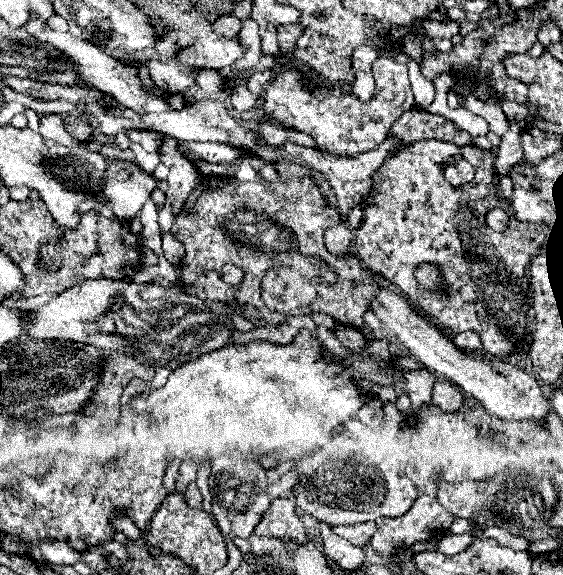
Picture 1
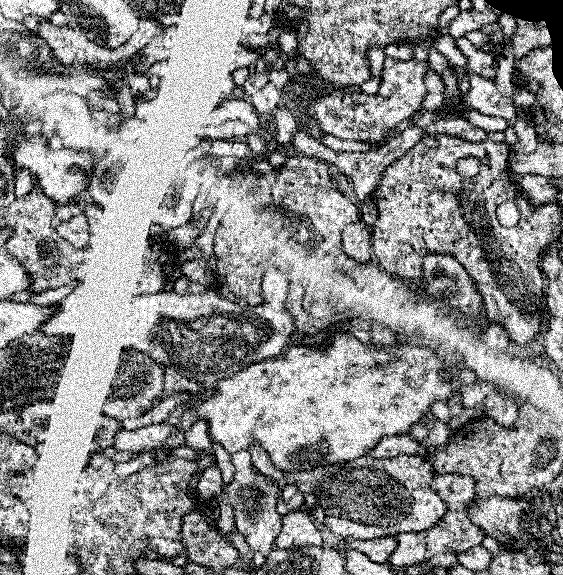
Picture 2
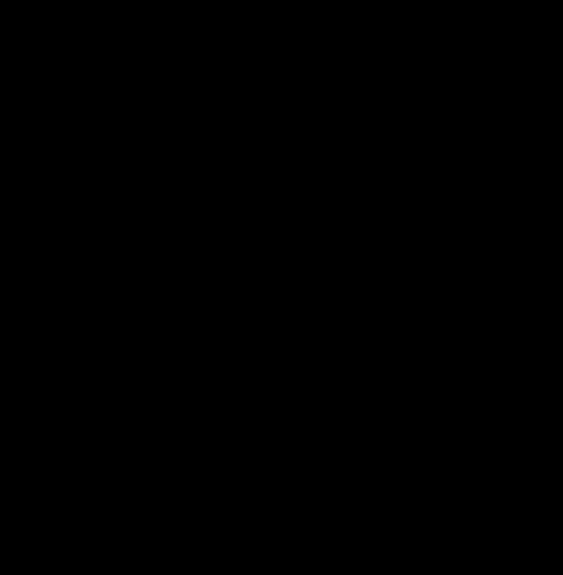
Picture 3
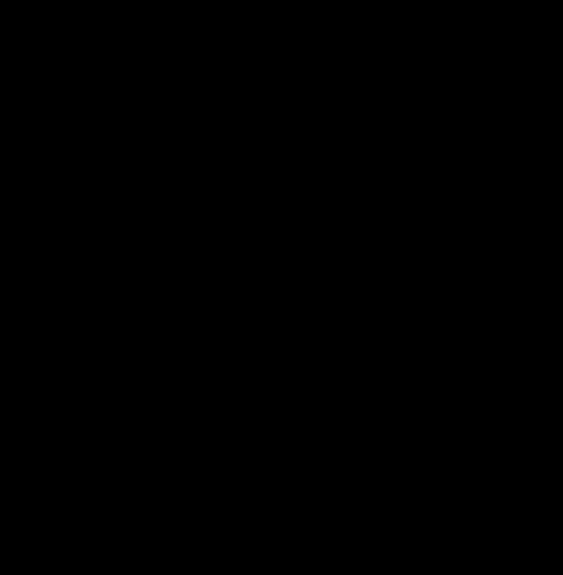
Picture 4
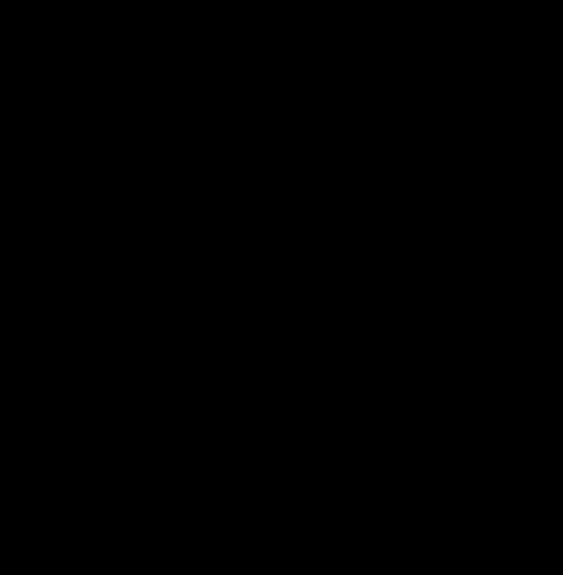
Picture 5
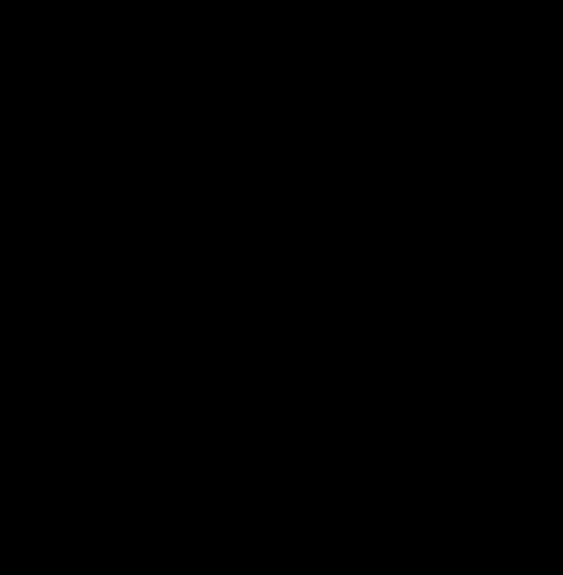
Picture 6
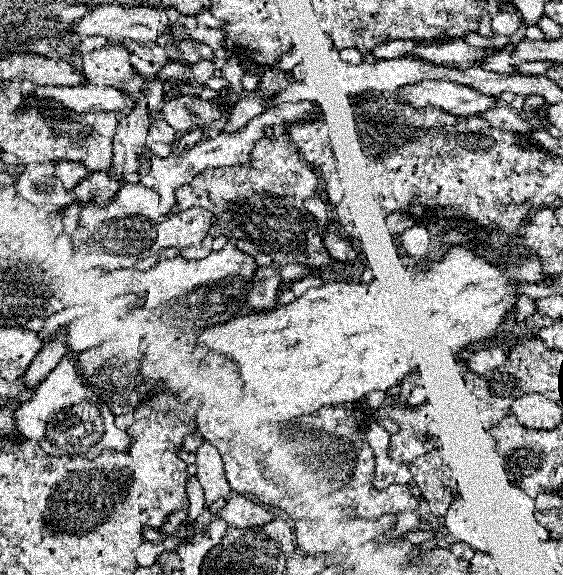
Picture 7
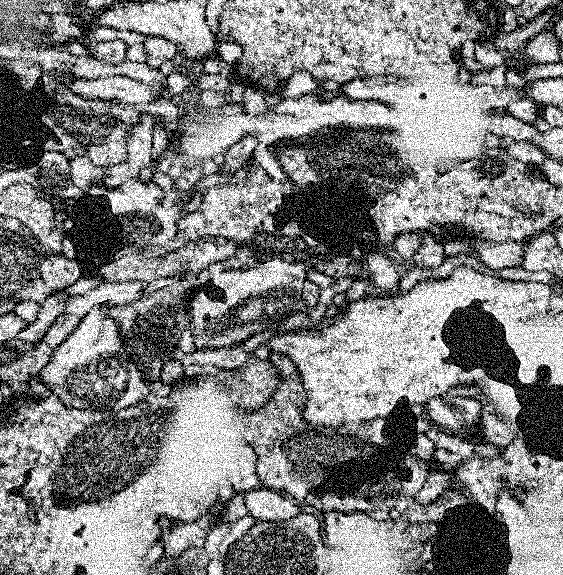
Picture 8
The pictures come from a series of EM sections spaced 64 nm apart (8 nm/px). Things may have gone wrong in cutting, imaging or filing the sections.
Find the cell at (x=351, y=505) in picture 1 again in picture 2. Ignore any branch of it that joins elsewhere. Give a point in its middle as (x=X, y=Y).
(x=363, y=499)

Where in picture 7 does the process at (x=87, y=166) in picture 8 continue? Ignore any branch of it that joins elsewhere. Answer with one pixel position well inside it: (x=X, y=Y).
(x=68, y=172)

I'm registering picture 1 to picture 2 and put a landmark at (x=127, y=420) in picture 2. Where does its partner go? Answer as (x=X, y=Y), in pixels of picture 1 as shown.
(x=83, y=410)

